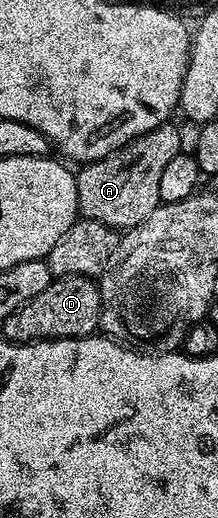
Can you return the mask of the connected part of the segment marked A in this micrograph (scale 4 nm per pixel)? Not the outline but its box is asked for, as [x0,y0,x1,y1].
[76,123,181,231]

